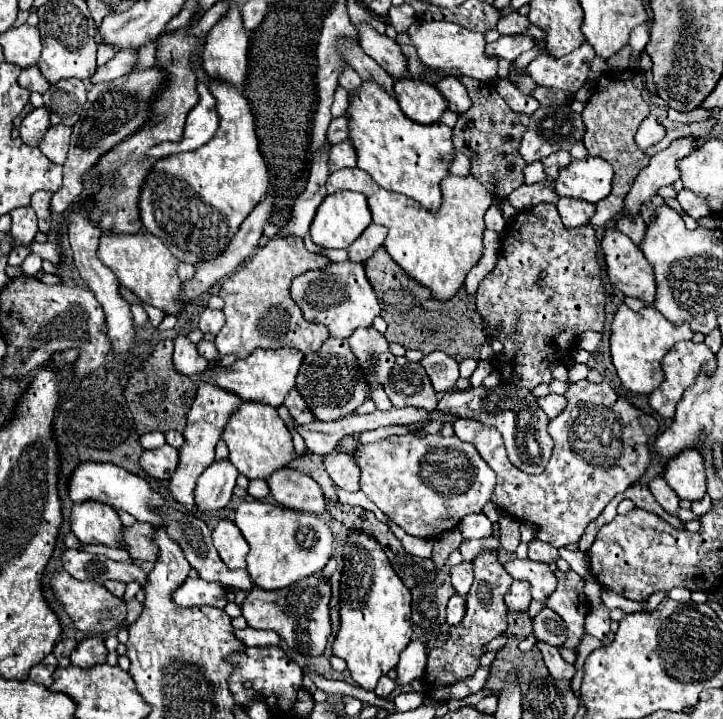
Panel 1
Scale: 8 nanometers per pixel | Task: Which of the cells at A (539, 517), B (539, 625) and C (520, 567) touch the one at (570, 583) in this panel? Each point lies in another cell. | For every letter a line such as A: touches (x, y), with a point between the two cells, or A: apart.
A: apart
B: touches (562, 619)
C: touches (554, 588)

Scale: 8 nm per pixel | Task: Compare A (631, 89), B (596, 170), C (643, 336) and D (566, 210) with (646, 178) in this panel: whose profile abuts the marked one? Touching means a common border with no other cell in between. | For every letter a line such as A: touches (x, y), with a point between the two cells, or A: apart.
A: touches (632, 183)
B: apart
C: apart
D: apart

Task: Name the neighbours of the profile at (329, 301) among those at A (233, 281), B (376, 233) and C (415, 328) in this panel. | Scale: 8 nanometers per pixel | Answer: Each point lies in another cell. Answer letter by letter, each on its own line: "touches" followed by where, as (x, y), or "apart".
A: touches (298, 305)
B: touches (355, 262)
C: touches (372, 288)

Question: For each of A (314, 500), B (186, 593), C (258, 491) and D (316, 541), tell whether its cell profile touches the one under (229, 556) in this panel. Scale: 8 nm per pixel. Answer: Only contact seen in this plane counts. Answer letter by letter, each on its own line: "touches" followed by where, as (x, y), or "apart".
A: apart
B: apart
C: apart
D: touches (244, 539)

